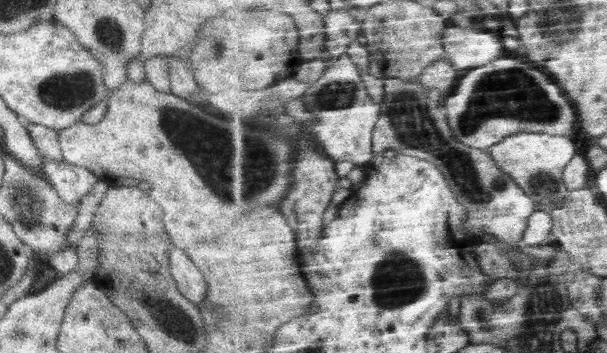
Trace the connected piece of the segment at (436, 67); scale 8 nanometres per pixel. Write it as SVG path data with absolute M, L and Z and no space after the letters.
M447 60L437 61L430 65L419 78L425 86L439 90L442 97L449 97L455 93L459 81L464 77L466 71L457 69L453 62Z

